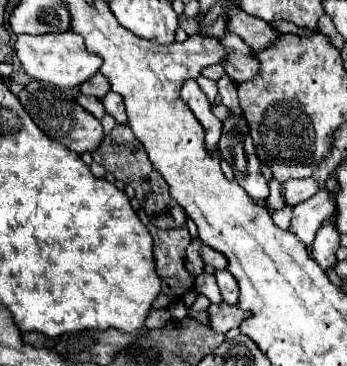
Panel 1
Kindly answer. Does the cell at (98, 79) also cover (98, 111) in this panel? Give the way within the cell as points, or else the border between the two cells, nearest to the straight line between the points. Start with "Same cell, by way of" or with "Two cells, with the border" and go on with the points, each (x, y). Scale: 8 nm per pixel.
Two cells, with the border (80, 93), (82, 93), (82, 95), (99, 98)

